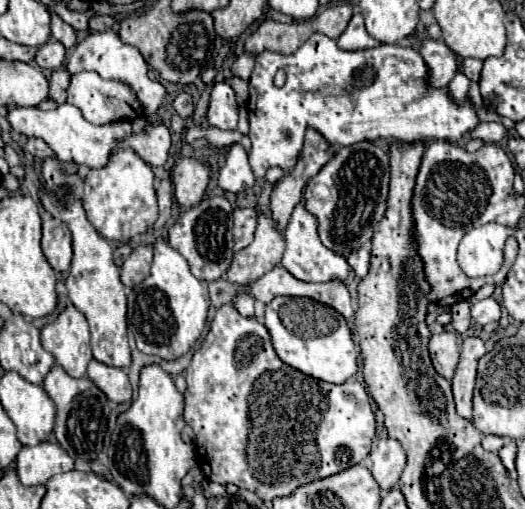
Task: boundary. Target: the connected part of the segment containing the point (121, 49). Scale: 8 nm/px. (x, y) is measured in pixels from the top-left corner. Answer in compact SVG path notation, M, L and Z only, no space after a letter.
M113 29L103 31L103 33L91 33L85 41L75 45L75 49L67 61L67 71L73 75L73 73L81 73L83 69L95 71L103 79L117 79L117 81L131 85L131 89L137 93L137 97L145 109L145 115L155 113L159 109L159 105L163 103L165 93L167 93L167 89L161 85L161 81L151 81L147 77L147 63L145 63L143 55L139 53L139 49L123 43Z

